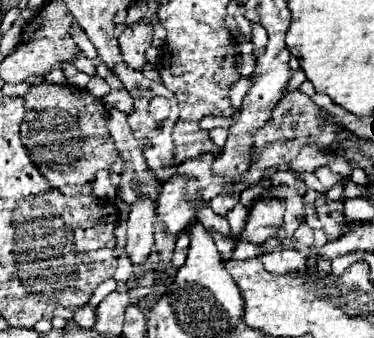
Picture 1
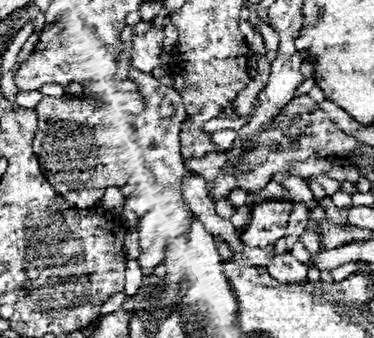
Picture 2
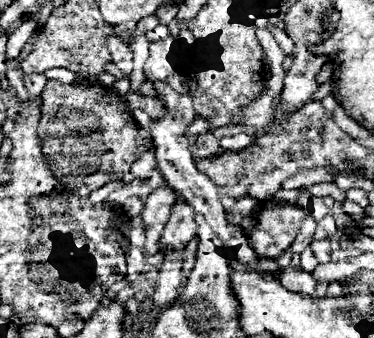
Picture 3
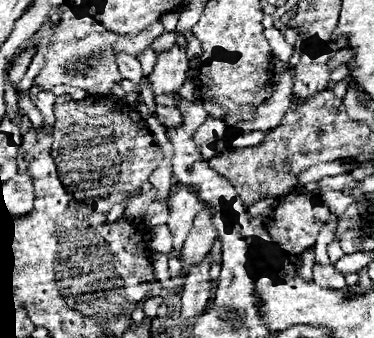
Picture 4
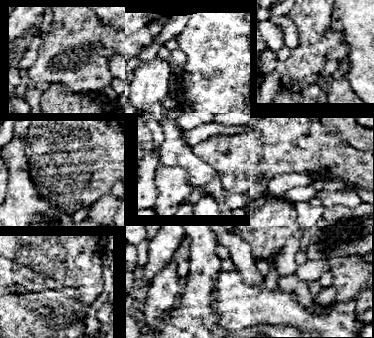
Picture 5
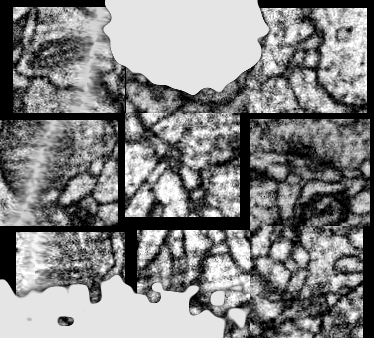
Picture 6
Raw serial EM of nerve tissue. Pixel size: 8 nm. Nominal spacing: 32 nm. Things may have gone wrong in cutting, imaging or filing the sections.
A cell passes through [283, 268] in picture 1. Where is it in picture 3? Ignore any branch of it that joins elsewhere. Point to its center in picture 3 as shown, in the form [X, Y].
[296, 281]

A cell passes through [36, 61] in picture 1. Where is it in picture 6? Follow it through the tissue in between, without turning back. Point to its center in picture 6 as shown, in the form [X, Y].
[66, 47]

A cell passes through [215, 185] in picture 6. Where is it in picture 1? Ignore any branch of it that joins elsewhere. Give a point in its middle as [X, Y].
[266, 217]

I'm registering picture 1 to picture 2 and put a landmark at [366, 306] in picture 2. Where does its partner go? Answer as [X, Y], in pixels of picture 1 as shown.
[365, 296]

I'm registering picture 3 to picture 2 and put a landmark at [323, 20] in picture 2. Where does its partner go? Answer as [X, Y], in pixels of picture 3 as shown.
[338, 29]

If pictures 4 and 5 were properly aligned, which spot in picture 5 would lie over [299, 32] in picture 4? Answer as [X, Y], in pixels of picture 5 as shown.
[290, 27]

